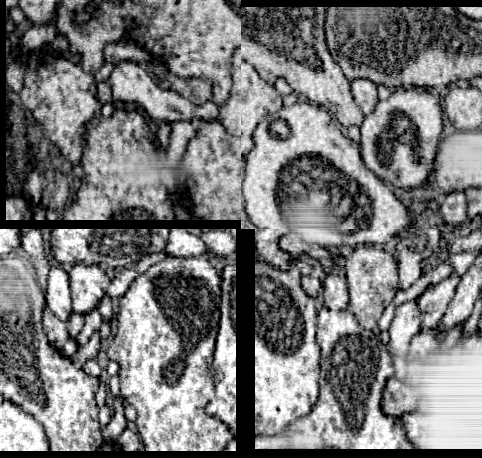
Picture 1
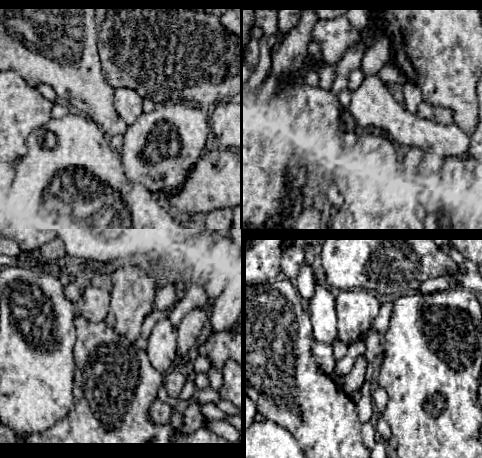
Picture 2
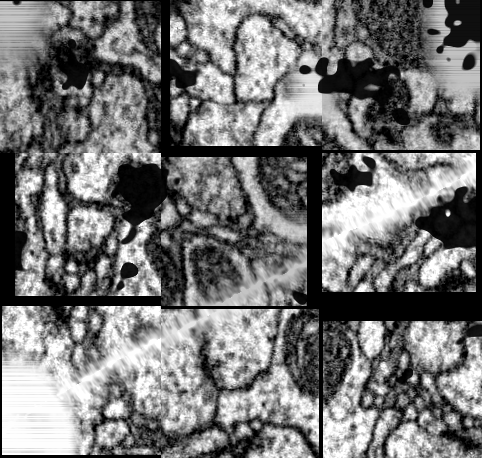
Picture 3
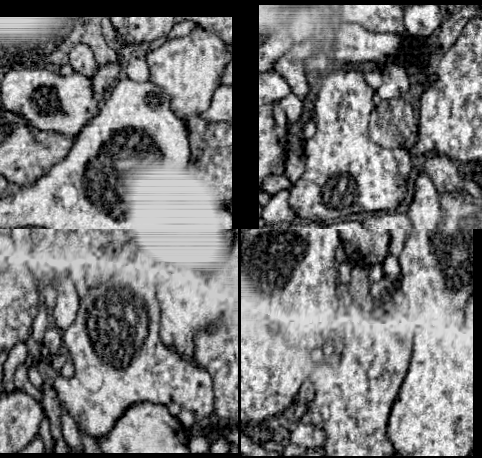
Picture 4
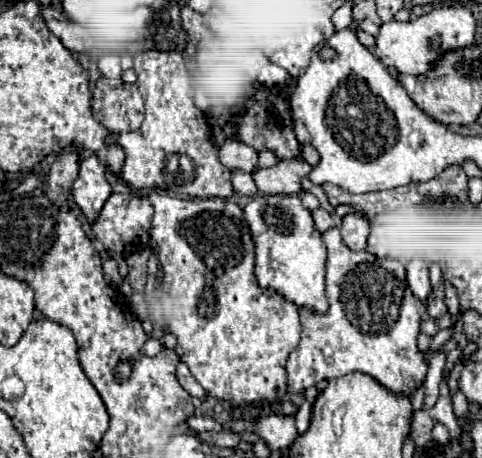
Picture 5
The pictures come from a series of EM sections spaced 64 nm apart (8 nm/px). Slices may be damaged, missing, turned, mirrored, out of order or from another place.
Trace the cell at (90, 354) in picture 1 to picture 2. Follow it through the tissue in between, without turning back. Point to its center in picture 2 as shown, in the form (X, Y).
(354, 381)

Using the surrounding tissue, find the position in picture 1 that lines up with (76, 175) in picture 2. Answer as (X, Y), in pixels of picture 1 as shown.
(311, 163)

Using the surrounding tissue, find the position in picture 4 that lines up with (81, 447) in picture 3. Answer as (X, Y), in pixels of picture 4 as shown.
(345, 449)

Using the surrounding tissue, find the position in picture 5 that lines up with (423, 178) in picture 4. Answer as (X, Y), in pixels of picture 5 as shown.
(89, 164)

